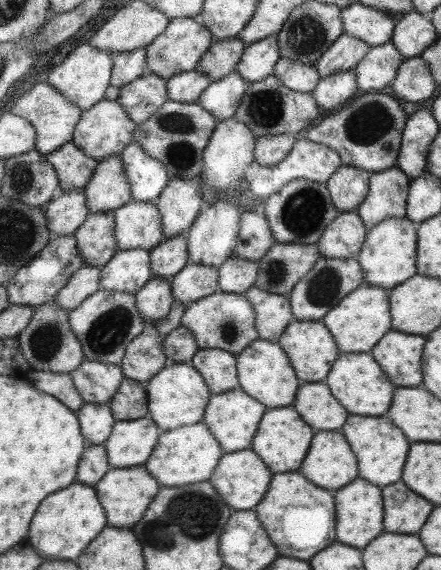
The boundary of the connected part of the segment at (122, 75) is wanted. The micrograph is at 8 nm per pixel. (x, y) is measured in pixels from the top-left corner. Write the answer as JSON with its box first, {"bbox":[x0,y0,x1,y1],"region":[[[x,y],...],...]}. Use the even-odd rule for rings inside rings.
{"bbox":[109,48,146,88],"region":[[[137,48],[133,51],[113,54],[111,62],[112,71],[109,85],[121,88],[139,76],[145,75],[146,50],[144,48]]]}

